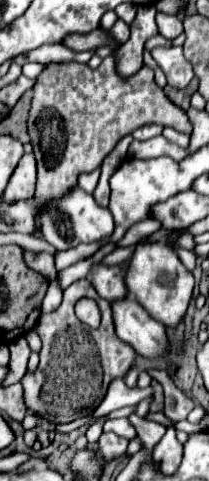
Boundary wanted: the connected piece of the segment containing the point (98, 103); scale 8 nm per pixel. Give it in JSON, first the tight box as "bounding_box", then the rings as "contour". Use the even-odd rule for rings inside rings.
{"bounding_box":[28,55,192,217],"contour":[[[110,55],[102,59],[98,69],[82,63],[54,63],[40,73],[38,85],[32,89],[34,99],[28,119],[28,133],[38,161],[34,217],[50,201],[62,199],[72,187],[78,187],[78,177],[98,169],[116,143],[134,129],[156,123],[192,135],[192,123],[186,111],[166,97],[146,65],[130,77],[118,75],[116,69],[116,57]]]}

